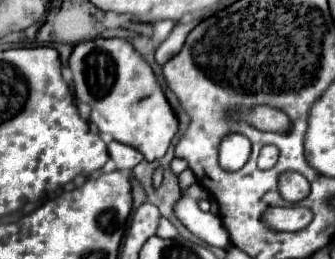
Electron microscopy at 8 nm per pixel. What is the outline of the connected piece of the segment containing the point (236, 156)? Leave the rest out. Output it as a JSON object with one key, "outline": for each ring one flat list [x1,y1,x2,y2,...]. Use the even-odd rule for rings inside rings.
{"outline":[[232,133,224,137,219,145,219,162,226,171,238,171,250,157,250,141,240,135]]}

